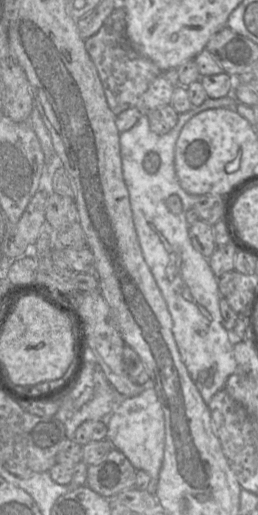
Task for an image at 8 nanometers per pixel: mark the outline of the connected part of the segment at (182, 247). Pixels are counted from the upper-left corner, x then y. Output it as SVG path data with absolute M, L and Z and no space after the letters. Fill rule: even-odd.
M232 94L221 98L208 97L201 105L179 114L176 125L164 135L150 129L147 114L143 112L134 126L120 133L123 178L143 257L167 304L182 360L207 405L214 394L224 388L228 377L238 372L238 365L228 330L223 326L218 278L211 270L208 258L193 247L189 237L186 213L200 195L189 194L180 186L174 163L175 145L183 126L193 116L219 107L236 110L237 102ZM150 152L160 158L159 168L153 174L146 172L143 166L144 158Z

